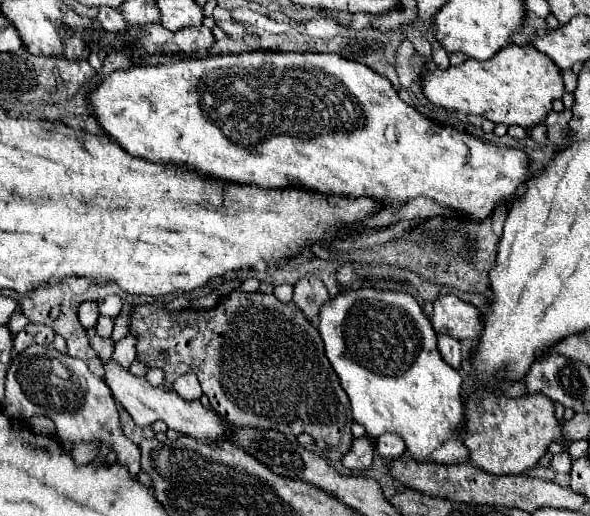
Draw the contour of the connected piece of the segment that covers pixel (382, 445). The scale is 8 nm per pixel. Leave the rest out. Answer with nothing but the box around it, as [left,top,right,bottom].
[375,434,405,460]

